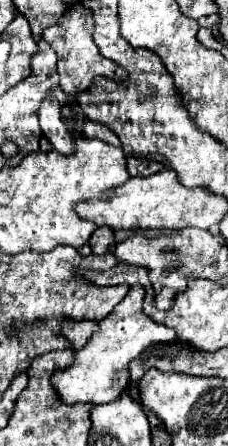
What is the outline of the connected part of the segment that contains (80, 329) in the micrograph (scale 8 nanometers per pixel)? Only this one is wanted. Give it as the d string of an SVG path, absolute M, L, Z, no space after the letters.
M84 320L84 322L64 322L62 324L62 334L72 342L74 350L82 348L86 344L86 340L92 336L94 330L98 330L98 326L92 320Z

